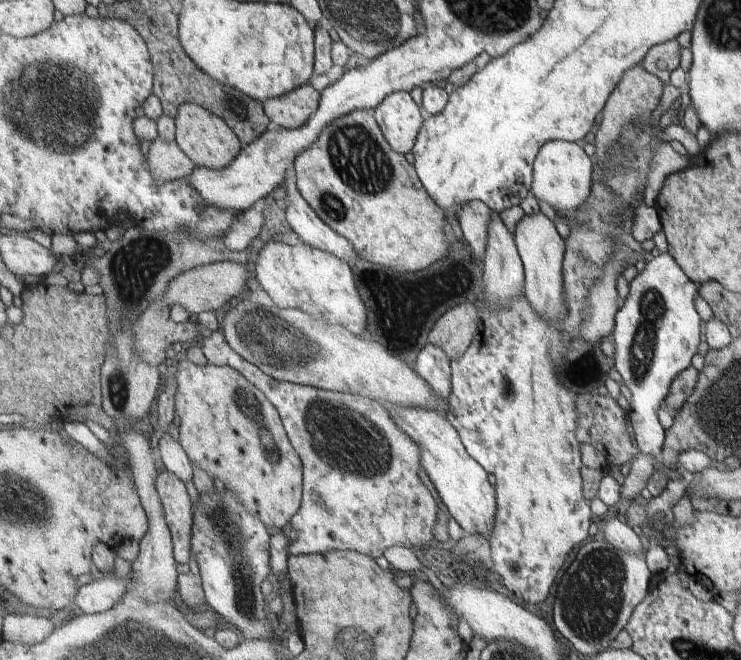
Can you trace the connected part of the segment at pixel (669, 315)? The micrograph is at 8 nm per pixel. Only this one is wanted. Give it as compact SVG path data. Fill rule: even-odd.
M669 252L660 253L647 262L629 285L629 294L616 314L612 333L616 342L616 370L631 392L629 416L640 452L657 461L661 458L664 443L657 408L663 406L672 380L689 366L699 346L699 322L702 318L699 318L694 305L698 292L685 276L683 267Z

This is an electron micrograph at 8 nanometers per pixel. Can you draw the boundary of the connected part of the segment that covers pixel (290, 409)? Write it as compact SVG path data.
M218 331L204 332L200 338L200 345L209 363L237 369L270 398L280 412L288 437L301 455L304 466L304 494L300 511L293 517L289 526L293 526L298 533L298 539L290 546L290 556L321 554L343 549L365 553L375 559L384 556L385 551L394 546L416 549L435 542L434 534L440 517L440 503L421 480L419 470L423 466L420 445L402 431L385 404L354 393L330 391L277 380L276 377L269 376L264 369L243 358L229 344L226 336Z

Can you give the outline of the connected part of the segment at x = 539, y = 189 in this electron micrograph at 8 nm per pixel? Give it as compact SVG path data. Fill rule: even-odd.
M562 140L548 142L536 158L532 192L536 198L545 201L555 211L575 211L583 207L592 194L594 161L594 157L583 150L581 143Z

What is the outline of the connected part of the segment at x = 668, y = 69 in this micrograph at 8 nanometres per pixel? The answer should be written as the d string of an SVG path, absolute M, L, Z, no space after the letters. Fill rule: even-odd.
M675 39L655 45L640 65L658 76L662 83L668 82L669 75L678 67L679 47Z

